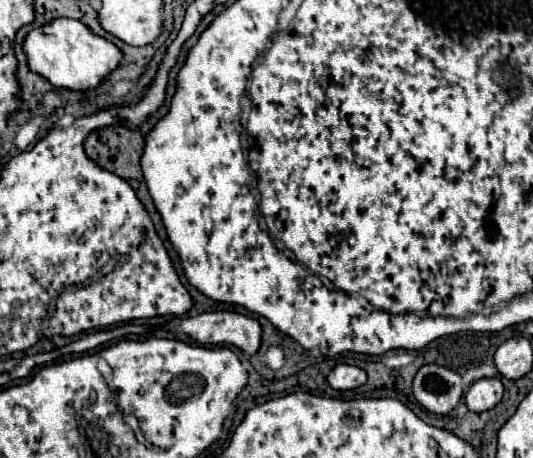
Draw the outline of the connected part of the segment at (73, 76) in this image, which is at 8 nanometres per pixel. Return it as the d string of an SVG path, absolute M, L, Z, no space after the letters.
M54 18L44 26L30 30L24 38L24 54L32 72L44 76L56 88L70 90L96 88L100 80L120 64L122 58L122 52L112 42L92 34L74 18Z

